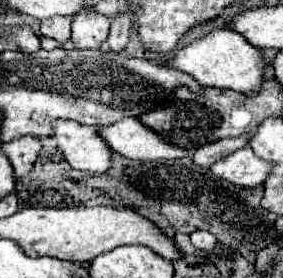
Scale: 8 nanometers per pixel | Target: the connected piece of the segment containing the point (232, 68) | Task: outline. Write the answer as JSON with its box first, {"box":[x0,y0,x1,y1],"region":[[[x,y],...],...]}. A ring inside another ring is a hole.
{"box":[164,29,264,93],"region":[[[212,29],[200,35],[198,39],[186,43],[174,55],[174,59],[166,61],[164,65],[188,73],[202,87],[220,87],[240,93],[256,93],[264,79],[264,59],[260,51],[246,43],[246,39],[232,29]]]}

